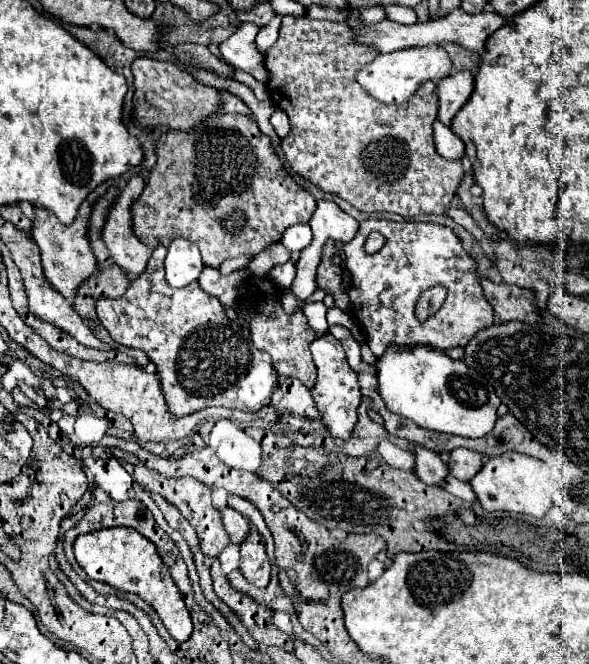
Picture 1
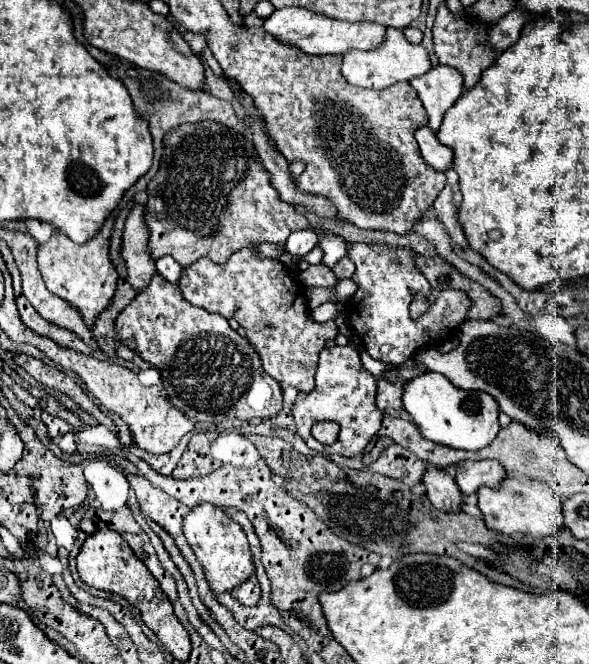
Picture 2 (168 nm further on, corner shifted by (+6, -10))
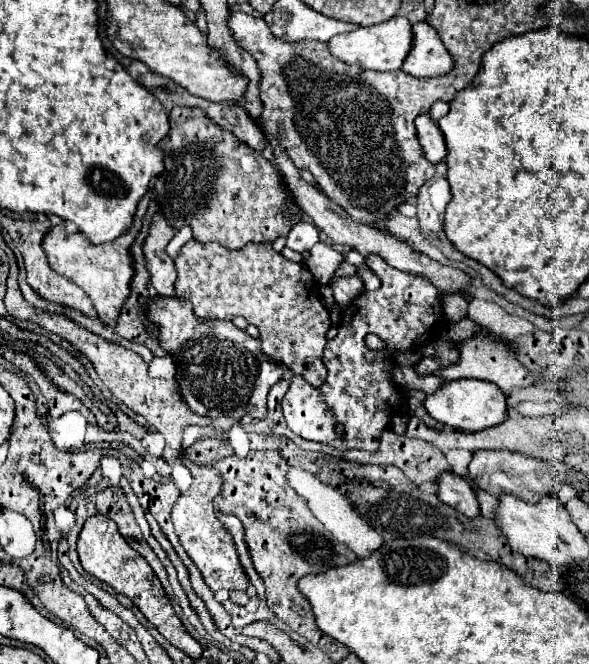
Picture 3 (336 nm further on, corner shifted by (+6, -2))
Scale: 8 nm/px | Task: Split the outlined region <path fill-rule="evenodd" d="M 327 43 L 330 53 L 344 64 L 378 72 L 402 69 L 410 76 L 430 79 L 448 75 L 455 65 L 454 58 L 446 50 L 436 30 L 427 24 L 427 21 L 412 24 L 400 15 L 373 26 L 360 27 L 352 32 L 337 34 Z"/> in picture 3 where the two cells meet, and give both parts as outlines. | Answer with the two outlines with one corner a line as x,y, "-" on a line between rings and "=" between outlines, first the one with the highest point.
397,15
390,20
386,20
386,22
379,22
379,24
373,26
360,27
352,32
337,34
327,43
330,53
344,64
356,65
362,69
378,72
394,71
401,69
404,60
410,53
413,43
412,26
413,24
407,18
=
425,21
413,24
412,32
412,48
402,64
402,71
426,79
448,75
454,68
455,60
446,50
436,30

